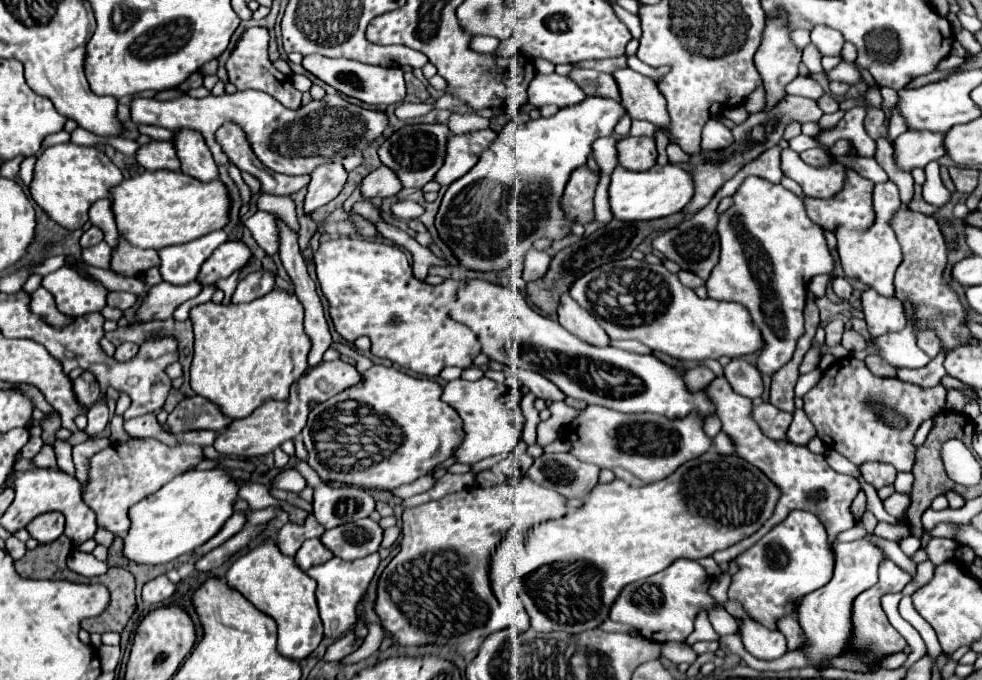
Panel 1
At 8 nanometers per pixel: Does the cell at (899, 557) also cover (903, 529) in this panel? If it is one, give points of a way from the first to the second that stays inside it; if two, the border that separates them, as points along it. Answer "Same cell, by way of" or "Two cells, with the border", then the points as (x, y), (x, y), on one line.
Two cells, with the border (873, 533), (875, 533), (876, 536), (891, 541), (896, 541), (897, 543), (899, 543)

